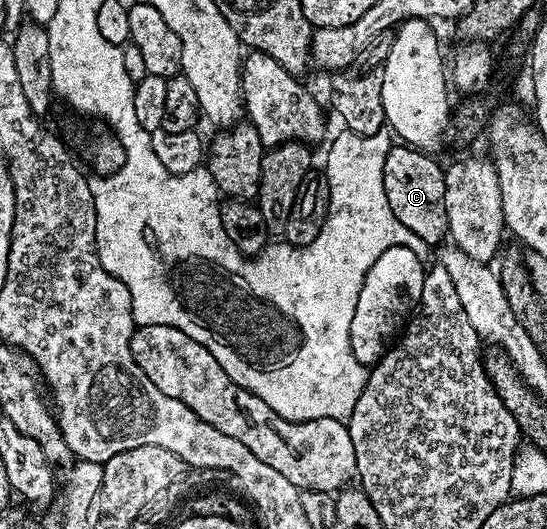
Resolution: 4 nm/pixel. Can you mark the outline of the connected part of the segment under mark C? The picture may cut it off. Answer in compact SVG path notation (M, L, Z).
M404 143L390 144L387 151L387 159L383 163L383 191L387 191L387 203L389 209L395 211L395 219L407 227L419 239L423 239L426 247L440 246L441 240L449 237L449 220L447 219L447 207L445 206L445 169L436 161L436 156L428 152L415 149L412 145Z

